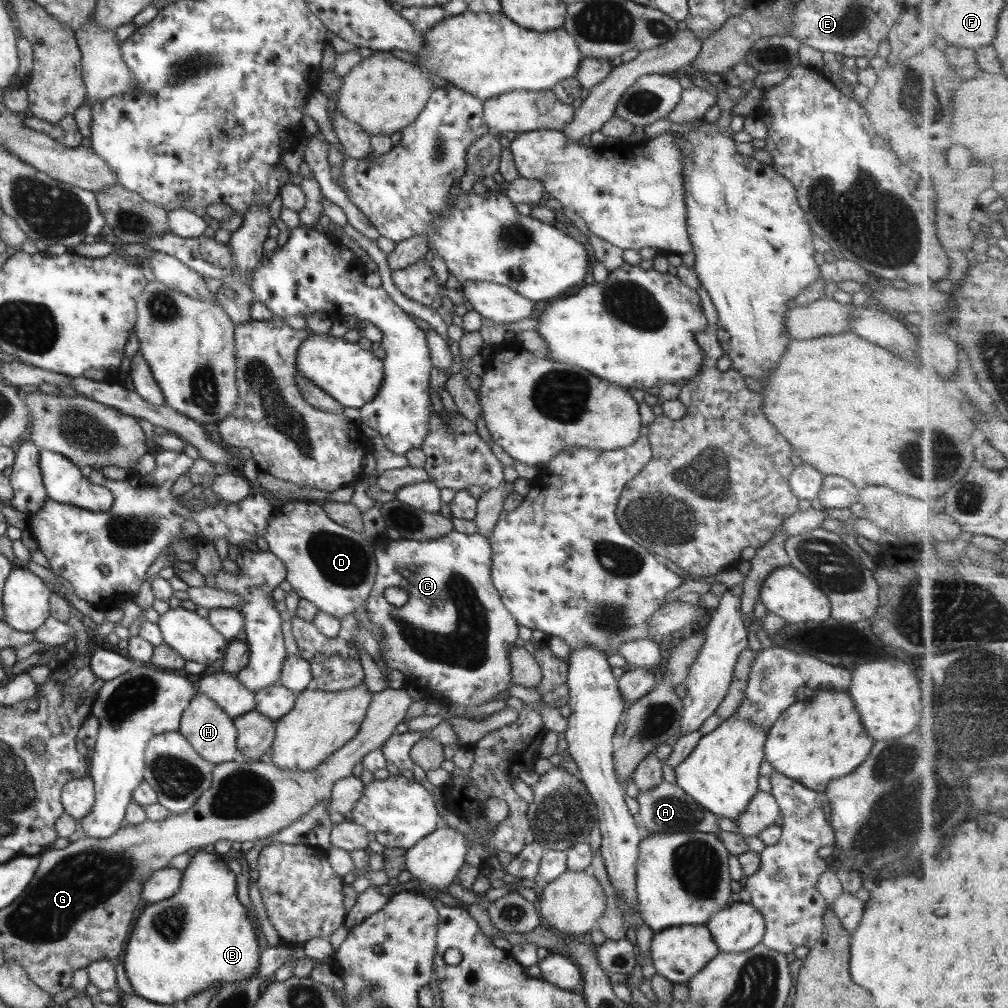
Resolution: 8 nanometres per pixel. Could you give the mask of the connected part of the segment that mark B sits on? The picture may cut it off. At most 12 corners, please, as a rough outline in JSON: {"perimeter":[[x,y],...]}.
{"perimeter":[[199,849],[145,904],[131,990],[172,1005],[249,979],[259,950],[235,875]]}

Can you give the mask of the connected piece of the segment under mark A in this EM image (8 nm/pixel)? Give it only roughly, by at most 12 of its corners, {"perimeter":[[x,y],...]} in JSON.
{"perimeter":[[676,783],[638,792],[643,835],[718,830]]}

